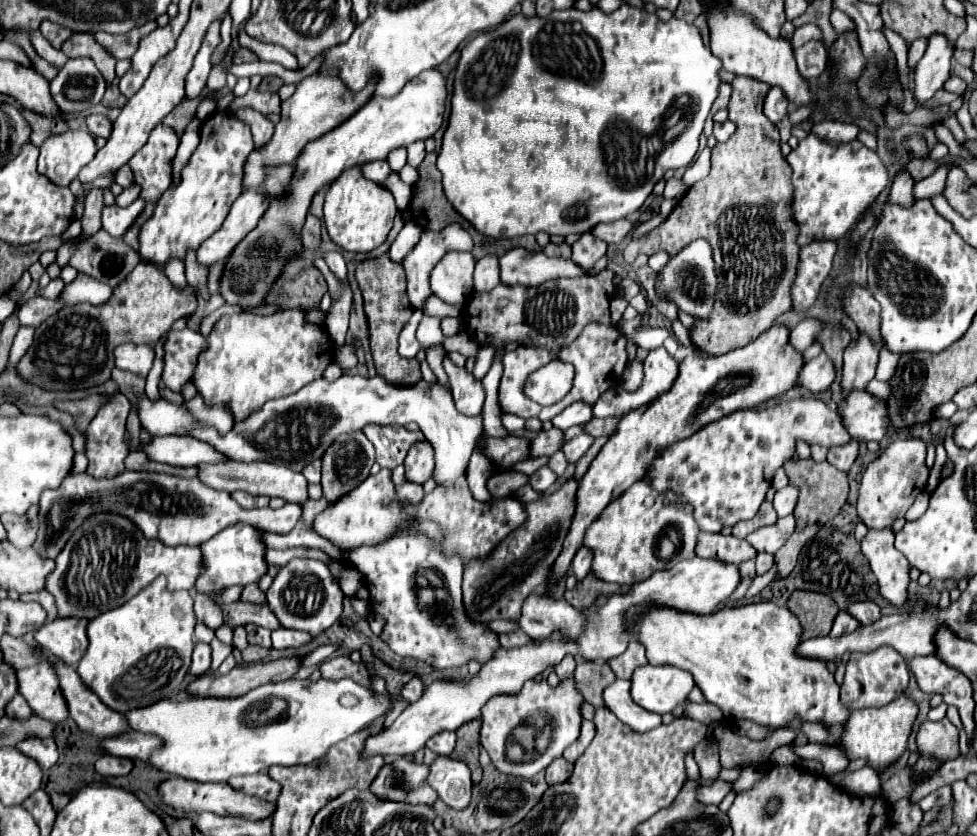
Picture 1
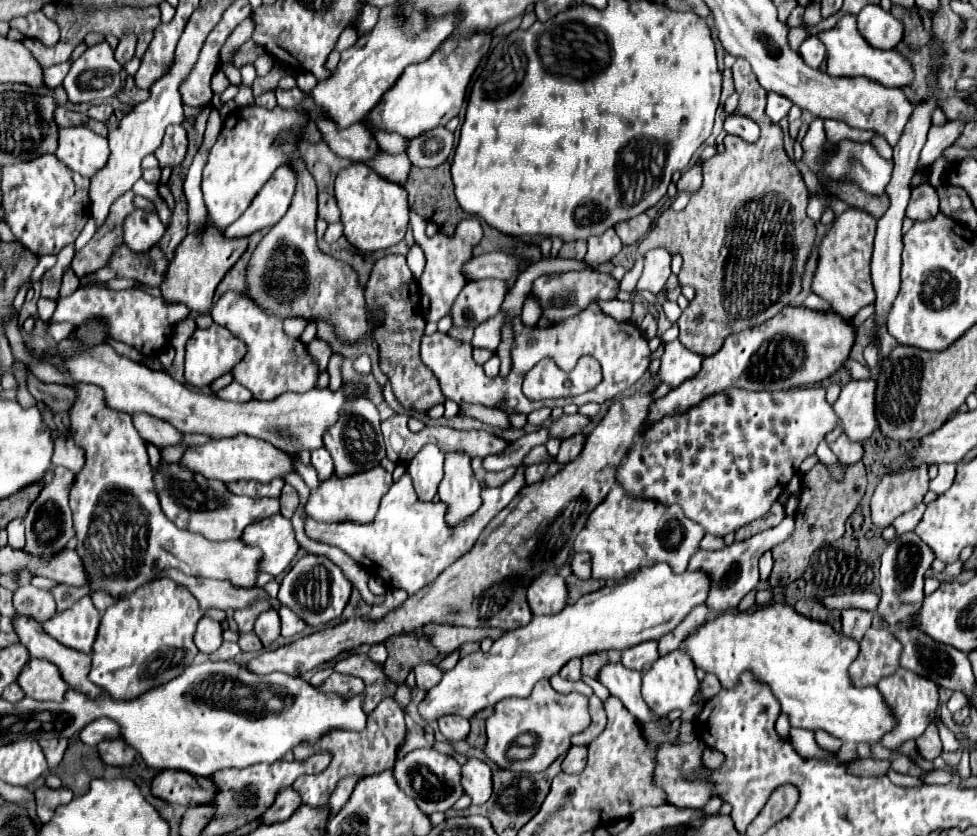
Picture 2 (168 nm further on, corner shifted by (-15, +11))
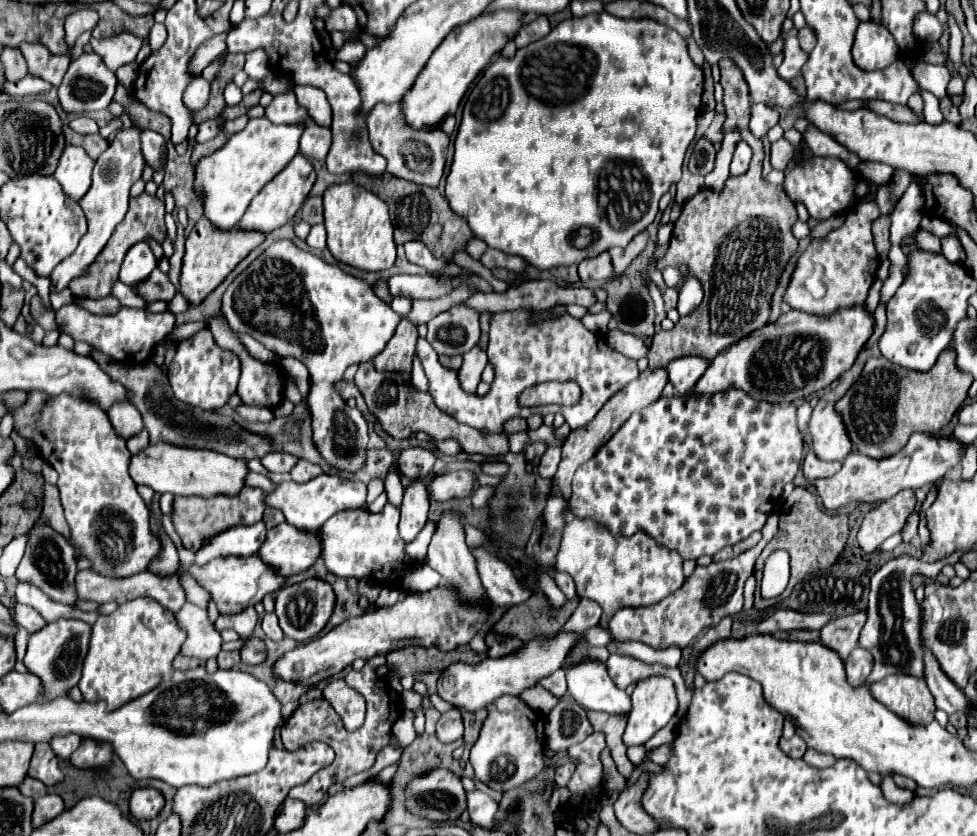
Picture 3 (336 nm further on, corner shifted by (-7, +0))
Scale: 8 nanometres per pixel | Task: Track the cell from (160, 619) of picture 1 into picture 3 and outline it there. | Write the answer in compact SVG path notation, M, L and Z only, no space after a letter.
M140 597L122 603L114 613L98 617L92 627L90 649L84 659L82 679L78 683L86 701L104 701L106 709L118 709L120 705L152 691L160 681L172 677L172 661L180 653L184 643L184 629L176 621L170 609L164 609L152 597Z

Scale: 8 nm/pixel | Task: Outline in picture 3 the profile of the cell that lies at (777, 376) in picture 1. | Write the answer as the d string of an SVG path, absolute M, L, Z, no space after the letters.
M864 307L842 309L828 317L804 311L784 313L776 323L768 323L736 345L720 351L686 395L712 395L724 389L742 389L750 397L768 403L792 403L810 397L826 389L852 367L856 355L872 335L872 329L874 321Z

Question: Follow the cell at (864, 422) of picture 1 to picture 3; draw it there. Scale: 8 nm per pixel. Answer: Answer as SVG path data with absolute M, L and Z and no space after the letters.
M820 401L810 419L814 453L824 461L844 461L844 457L852 451L852 441L848 441L848 431L844 429L844 419L836 413L834 405L834 401Z

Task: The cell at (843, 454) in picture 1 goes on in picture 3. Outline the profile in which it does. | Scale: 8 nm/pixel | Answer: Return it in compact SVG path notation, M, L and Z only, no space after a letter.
M812 451L810 453L806 453L806 457L804 457L804 465L802 465L802 469L804 469L804 475L806 475L806 479L808 481L814 481L814 479L818 479L818 477L832 477L834 473L838 473L840 471L840 465L842 465L842 461L820 461Z

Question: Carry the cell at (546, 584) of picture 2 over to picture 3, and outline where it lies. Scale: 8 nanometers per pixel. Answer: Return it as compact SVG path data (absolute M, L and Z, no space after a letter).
M474 549L472 555L478 561L480 579L492 603L496 603L498 607L510 609L512 605L520 605L528 601L528 597L532 597L532 593L528 593L522 581L514 575L512 567L504 563L500 557L490 555L484 549Z

